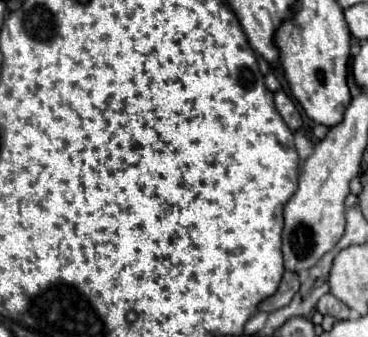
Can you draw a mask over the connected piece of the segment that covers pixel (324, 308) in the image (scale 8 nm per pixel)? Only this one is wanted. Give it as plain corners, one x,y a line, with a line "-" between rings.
327,293
319,299
317,311
321,315
331,315
335,319
349,319
349,307
345,303
341,303
337,297
333,297
331,293

